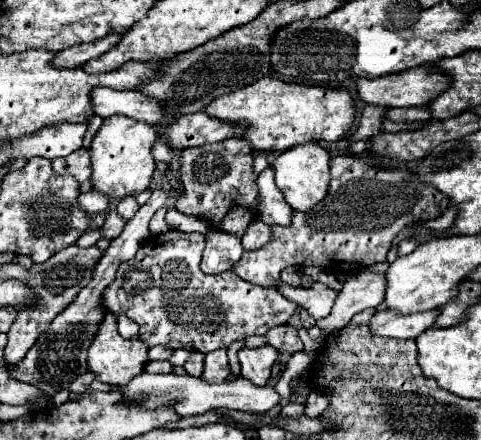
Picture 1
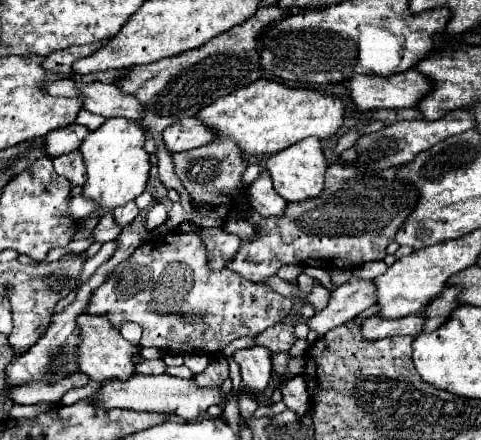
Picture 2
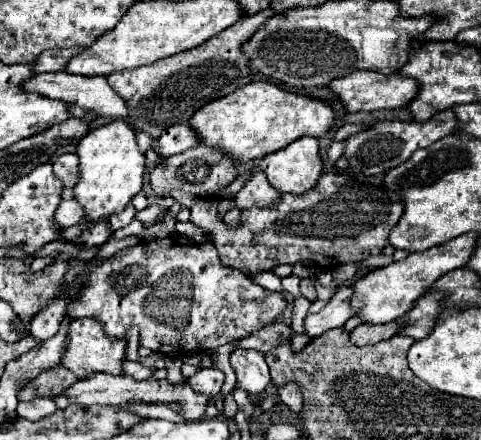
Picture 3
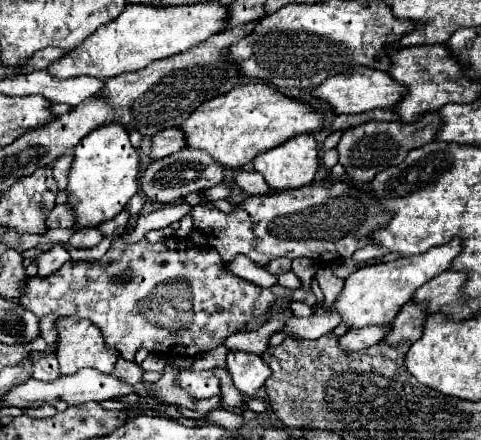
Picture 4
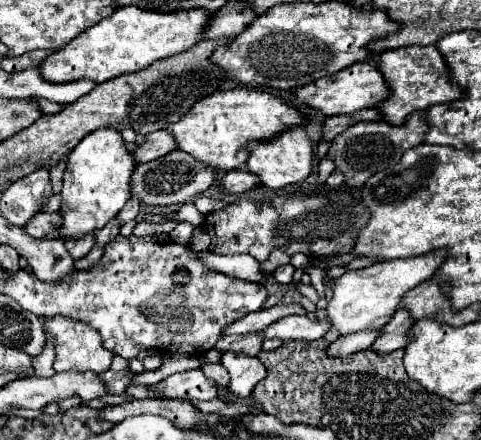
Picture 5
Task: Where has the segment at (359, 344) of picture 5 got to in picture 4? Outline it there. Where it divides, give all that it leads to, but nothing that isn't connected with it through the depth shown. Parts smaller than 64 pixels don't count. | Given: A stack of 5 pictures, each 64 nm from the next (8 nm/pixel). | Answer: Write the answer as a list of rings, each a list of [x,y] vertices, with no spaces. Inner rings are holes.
[[[380,326],[380,328],[358,328],[358,330],[348,330],[340,338],[340,348],[346,352],[356,352],[356,350],[366,350],[374,344],[378,344],[386,334],[390,326]]]

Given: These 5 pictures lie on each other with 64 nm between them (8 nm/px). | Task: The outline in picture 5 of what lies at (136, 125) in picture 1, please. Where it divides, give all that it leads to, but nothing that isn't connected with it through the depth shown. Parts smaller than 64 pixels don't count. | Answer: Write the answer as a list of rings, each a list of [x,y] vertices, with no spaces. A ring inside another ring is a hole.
[[[102,128],[100,132],[92,132],[86,136],[68,156],[64,170],[64,186],[62,186],[62,204],[60,218],[62,224],[56,228],[60,238],[78,240],[86,234],[100,230],[106,222],[110,222],[130,198],[130,176],[134,172],[134,160],[120,136],[118,130]]]

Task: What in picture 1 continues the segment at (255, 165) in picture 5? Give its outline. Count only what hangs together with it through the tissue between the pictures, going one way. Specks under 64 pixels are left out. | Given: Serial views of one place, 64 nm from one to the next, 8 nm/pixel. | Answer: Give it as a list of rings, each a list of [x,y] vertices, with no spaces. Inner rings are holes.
[[[306,142],[306,144],[300,144],[300,146],[288,148],[286,152],[282,152],[272,162],[272,168],[276,172],[276,186],[282,190],[286,202],[294,210],[310,210],[328,192],[330,156],[318,142]]]

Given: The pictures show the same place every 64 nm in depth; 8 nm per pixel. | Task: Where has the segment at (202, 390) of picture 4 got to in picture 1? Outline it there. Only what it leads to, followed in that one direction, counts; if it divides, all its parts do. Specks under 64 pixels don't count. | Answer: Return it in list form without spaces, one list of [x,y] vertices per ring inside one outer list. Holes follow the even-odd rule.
[[[220,348],[216,352],[208,352],[206,354],[206,364],[204,364],[204,372],[202,372],[202,380],[206,382],[224,382],[230,376],[230,366],[226,360],[226,350]]]

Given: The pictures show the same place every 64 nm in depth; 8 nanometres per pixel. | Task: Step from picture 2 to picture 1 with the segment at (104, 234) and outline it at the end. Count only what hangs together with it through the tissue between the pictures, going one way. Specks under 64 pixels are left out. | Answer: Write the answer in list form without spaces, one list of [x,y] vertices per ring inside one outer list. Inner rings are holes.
[[[110,210],[104,220],[104,226],[102,226],[102,236],[108,240],[114,240],[116,236],[120,236],[122,228],[124,228],[124,220],[120,220],[116,210]]]

